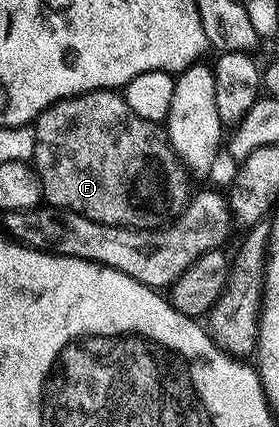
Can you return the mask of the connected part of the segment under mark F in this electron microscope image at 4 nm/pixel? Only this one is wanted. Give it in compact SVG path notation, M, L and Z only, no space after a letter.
M91 90L85 94L76 94L73 98L59 98L52 106L48 106L39 114L34 123L36 143L31 161L34 163L36 175L40 178L40 187L44 193L43 201L47 205L56 207L57 210L69 210L75 214L86 216L98 224L110 224L111 226L128 226L131 230L159 230L167 226L173 218L177 218L188 206L190 189L188 181L190 175L184 169L176 153L172 151L172 145L168 143L168 131L161 123L142 120L138 112L130 112L123 93L116 90Z

